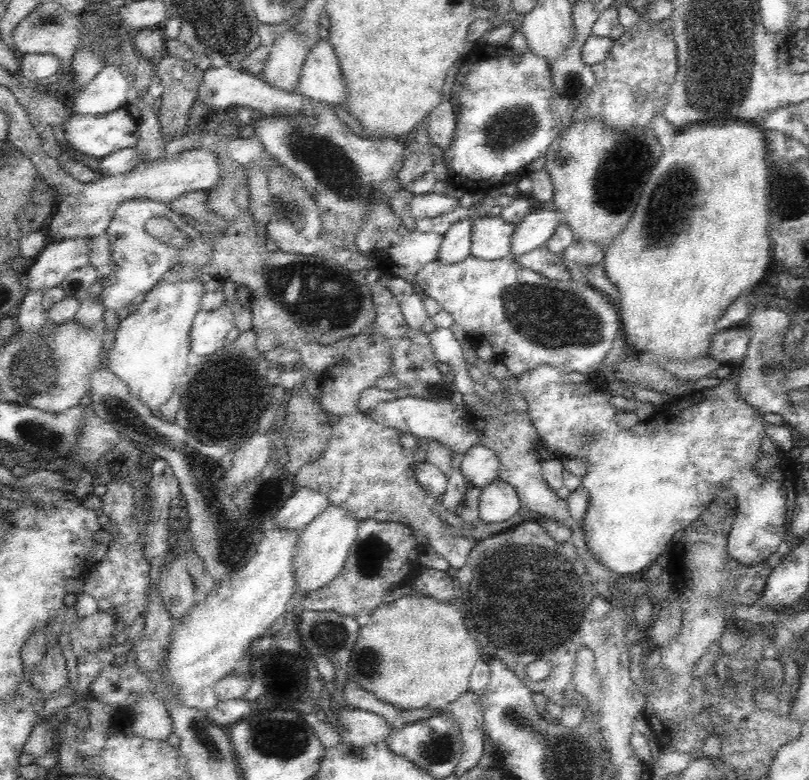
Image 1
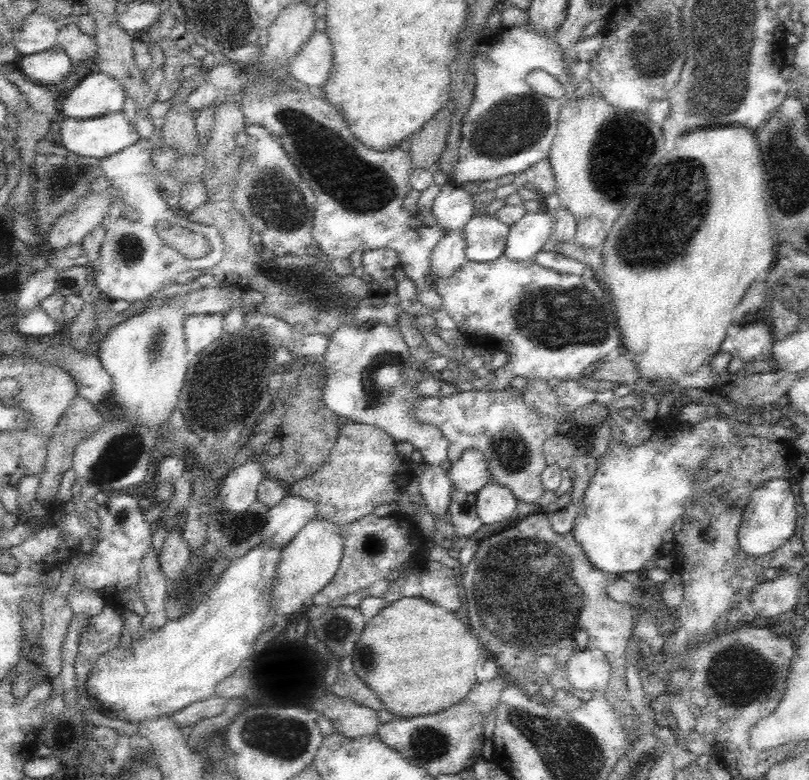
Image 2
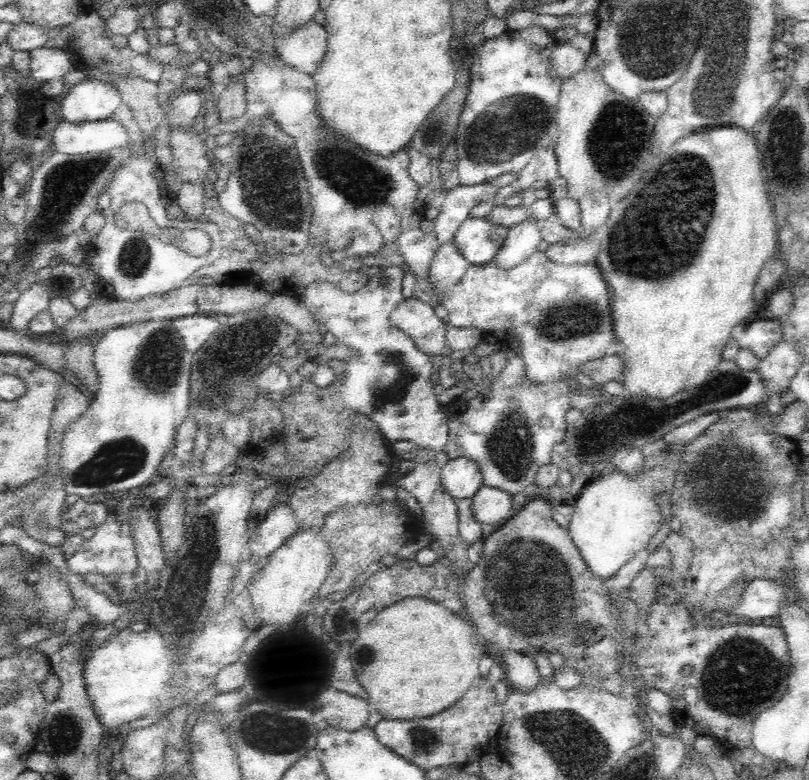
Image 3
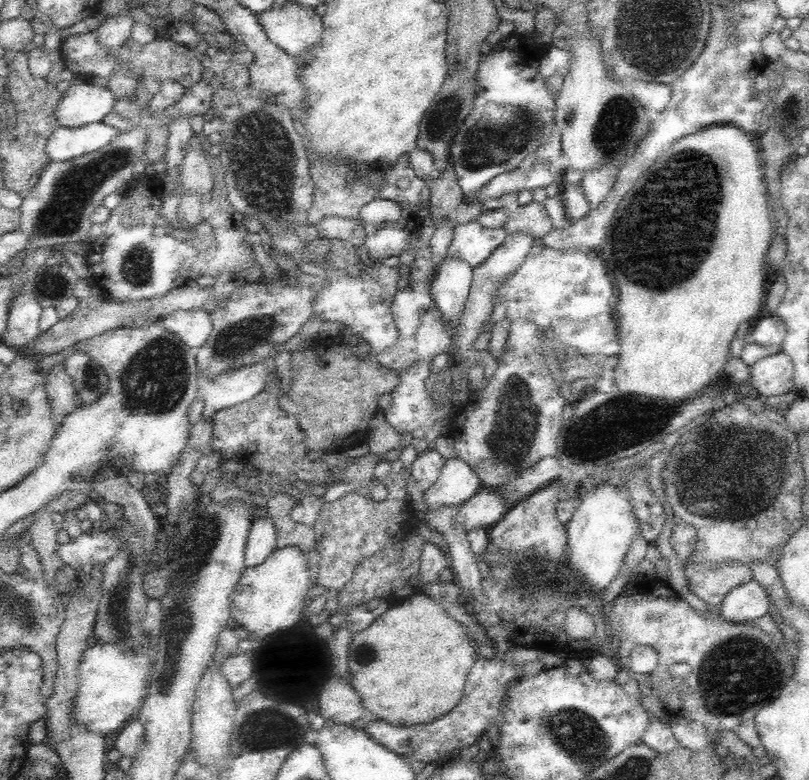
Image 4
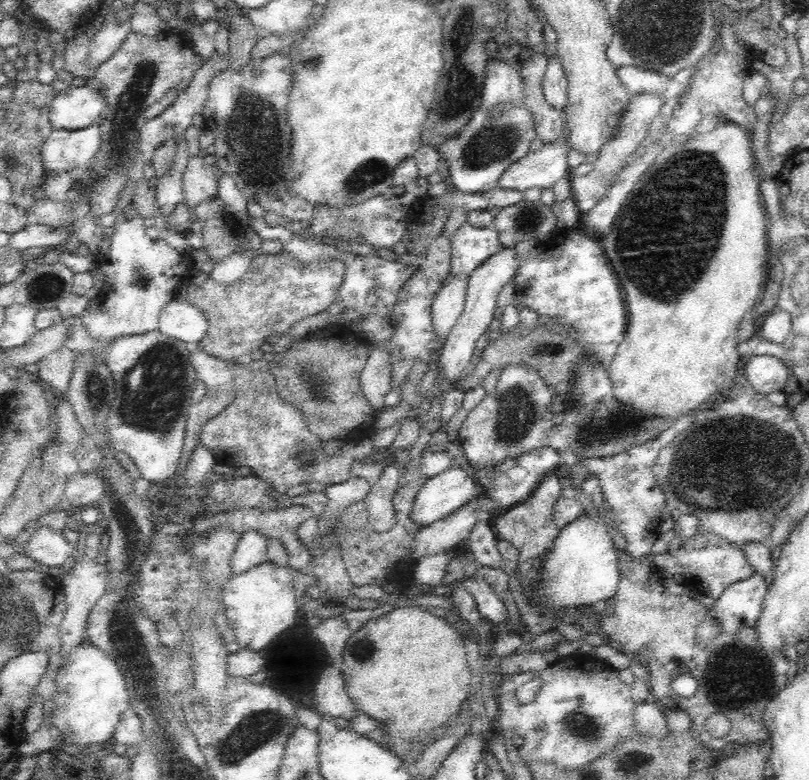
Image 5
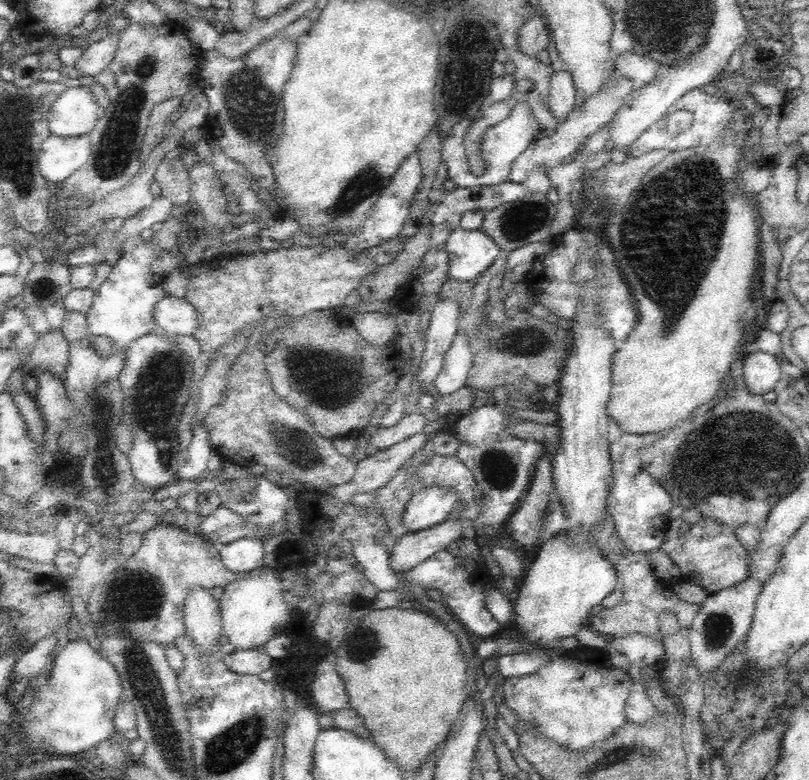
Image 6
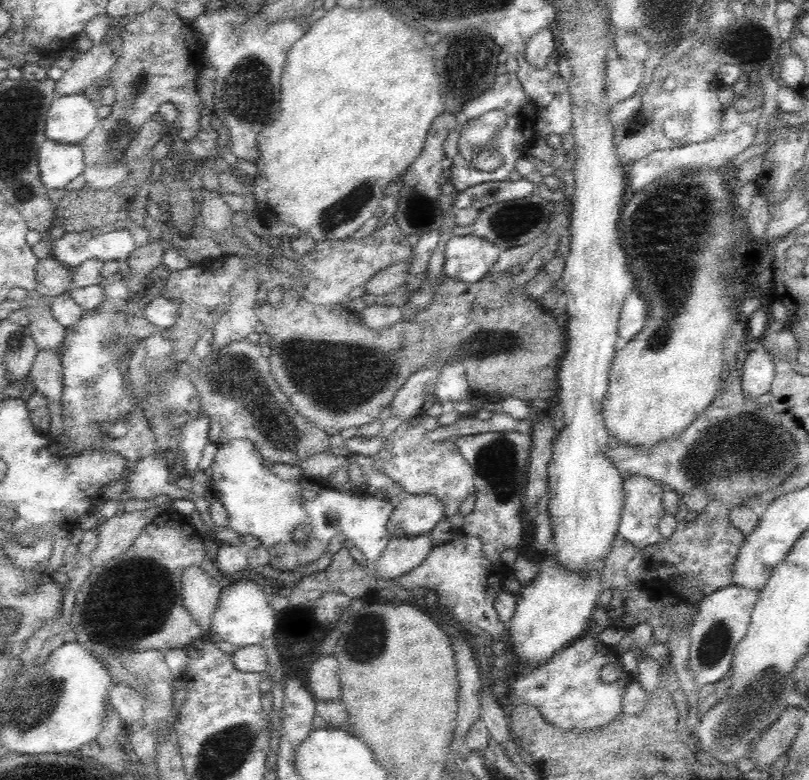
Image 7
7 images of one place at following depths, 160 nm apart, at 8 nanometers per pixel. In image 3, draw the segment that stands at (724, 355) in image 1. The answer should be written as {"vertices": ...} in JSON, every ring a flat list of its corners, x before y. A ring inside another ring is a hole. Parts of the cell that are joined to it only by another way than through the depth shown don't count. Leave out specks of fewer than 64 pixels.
{"vertices":[[762,318,746,323,745,332,737,341,742,348,752,351,758,360,765,358,782,340,784,323,780,319]]}

